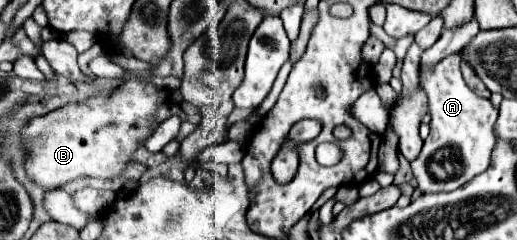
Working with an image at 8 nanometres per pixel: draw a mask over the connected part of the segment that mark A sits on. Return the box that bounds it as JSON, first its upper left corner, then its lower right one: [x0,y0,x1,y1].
[411,55,497,193]

